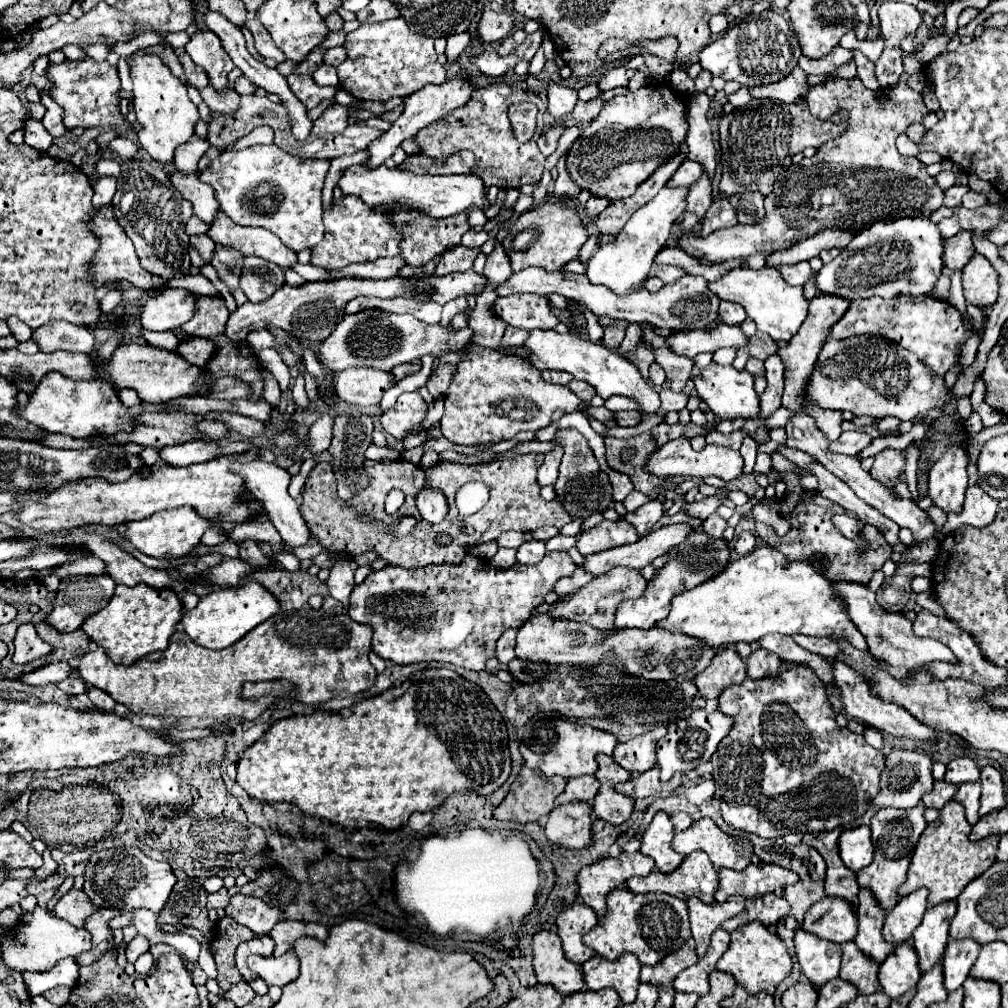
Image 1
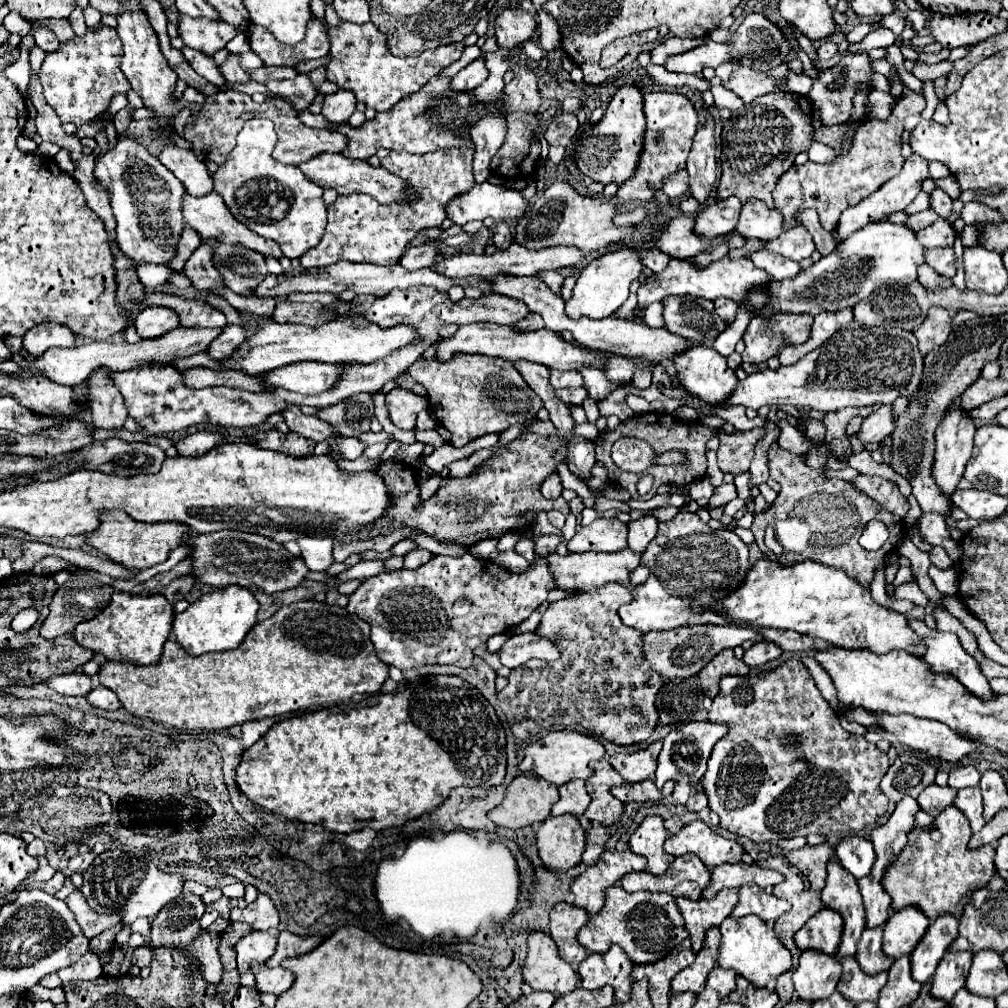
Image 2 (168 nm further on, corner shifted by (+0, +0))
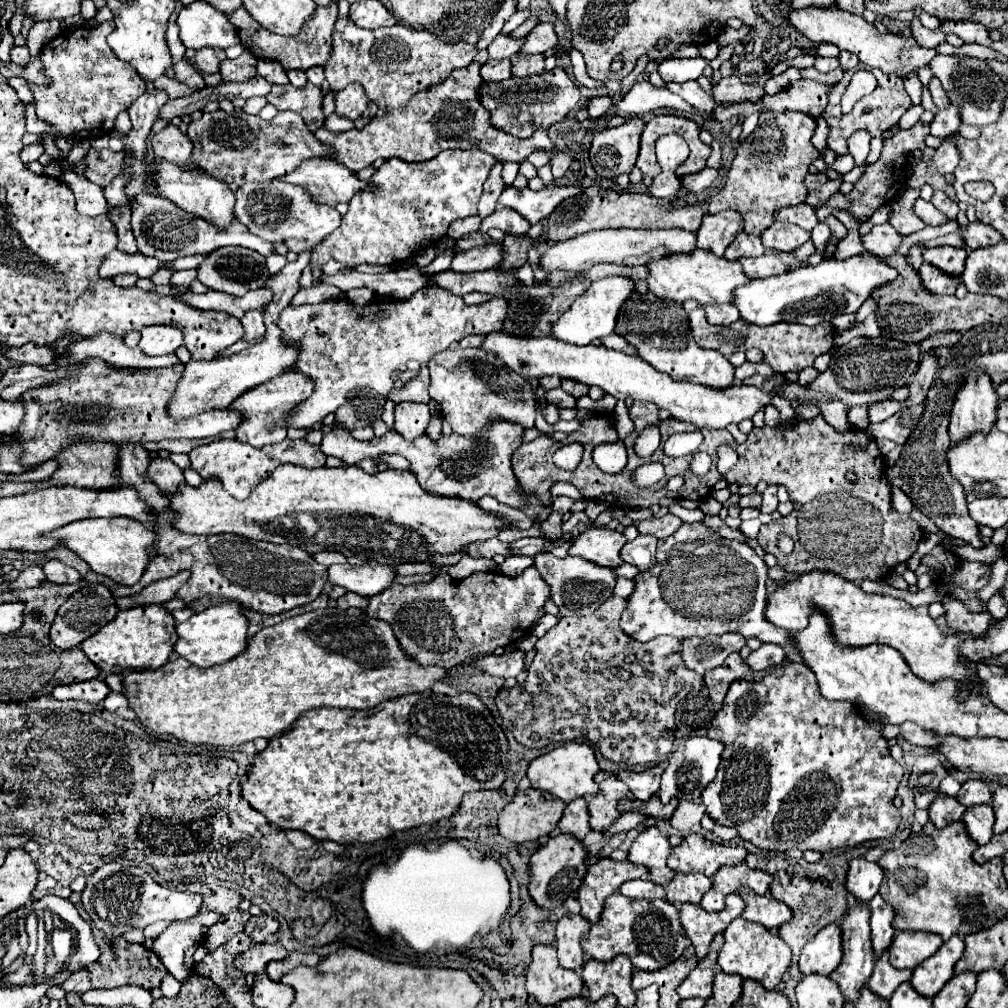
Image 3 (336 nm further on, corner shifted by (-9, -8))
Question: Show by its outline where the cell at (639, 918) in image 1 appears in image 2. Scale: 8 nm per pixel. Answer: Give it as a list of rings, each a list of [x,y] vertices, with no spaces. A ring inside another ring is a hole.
[[[611,886],[605,892],[605,906],[599,914],[589,916],[589,922],[577,934],[579,942],[589,952],[607,952],[611,944],[621,946],[635,964],[653,964],[671,952],[687,938],[683,914],[675,898],[665,892],[635,892],[629,894],[621,886]]]

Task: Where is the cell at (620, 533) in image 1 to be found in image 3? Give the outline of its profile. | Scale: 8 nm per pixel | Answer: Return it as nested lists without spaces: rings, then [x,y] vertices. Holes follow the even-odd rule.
[[[592,526],[586,528],[570,546],[568,554],[570,556],[580,556],[584,560],[590,560],[600,566],[616,568],[622,564],[620,560],[620,548],[626,544],[624,534],[610,530],[610,528],[600,528]]]

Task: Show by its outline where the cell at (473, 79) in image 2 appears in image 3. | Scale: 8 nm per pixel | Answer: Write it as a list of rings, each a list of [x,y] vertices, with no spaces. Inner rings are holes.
[[[500,58],[500,60],[488,60],[482,68],[480,68],[480,76],[484,82],[500,82],[512,76],[512,64],[508,58]]]

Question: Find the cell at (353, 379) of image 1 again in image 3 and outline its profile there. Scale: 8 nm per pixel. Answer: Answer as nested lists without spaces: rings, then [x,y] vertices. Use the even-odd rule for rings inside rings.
[[[290,372],[284,376],[276,376],[268,380],[266,384],[258,384],[256,388],[240,394],[228,408],[236,408],[236,412],[244,412],[244,424],[236,428],[236,438],[240,438],[244,444],[250,444],[252,448],[264,448],[268,444],[278,444],[286,438],[288,426],[284,424],[284,416],[300,404],[300,400],[306,400],[310,392],[314,390],[312,378],[300,372]]]

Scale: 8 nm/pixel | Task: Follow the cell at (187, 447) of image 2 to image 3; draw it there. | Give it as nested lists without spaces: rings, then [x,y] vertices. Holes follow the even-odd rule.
[[[286,438],[280,444],[272,444],[272,446],[264,446],[260,450],[242,444],[238,440],[214,440],[210,444],[198,446],[194,448],[190,454],[192,460],[192,468],[204,478],[216,478],[222,482],[224,490],[234,496],[236,500],[246,500],[252,492],[252,488],[256,488],[256,484],[260,484],[260,480],[268,478],[272,474],[272,470],[276,466],[282,464],[296,464],[296,466],[304,466],[304,468],[322,468],[326,464],[326,456],[322,454],[322,450],[306,440],[290,440]]]

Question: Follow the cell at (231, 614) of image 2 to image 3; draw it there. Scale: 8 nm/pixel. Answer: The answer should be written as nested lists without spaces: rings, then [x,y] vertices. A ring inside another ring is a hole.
[[[224,600],[202,612],[196,612],[192,618],[176,626],[178,642],[174,644],[174,652],[200,668],[224,664],[246,648],[246,630],[248,620],[240,614],[240,606],[232,600]]]

